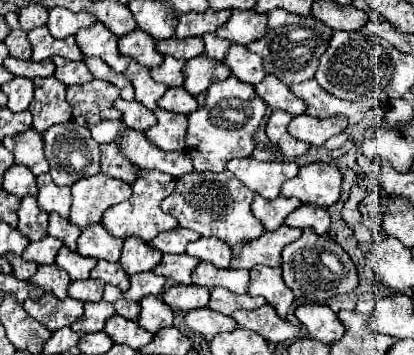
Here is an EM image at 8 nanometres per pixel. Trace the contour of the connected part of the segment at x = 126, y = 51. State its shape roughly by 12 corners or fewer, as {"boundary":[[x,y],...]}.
{"boundary":[[140,31],[120,37],[122,55],[144,67],[162,63],[156,41]]}

